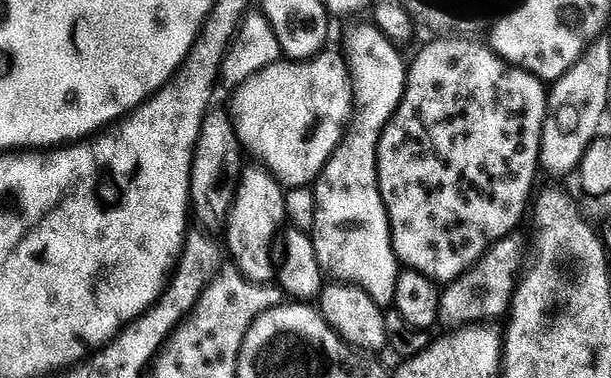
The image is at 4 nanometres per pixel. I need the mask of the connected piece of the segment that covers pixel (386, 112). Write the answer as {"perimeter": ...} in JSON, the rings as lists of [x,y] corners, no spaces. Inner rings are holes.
{"perimeter":[[[367,22],[354,28],[346,36],[345,55],[354,85],[354,111],[348,131],[341,144],[324,166],[313,185],[315,196],[315,226],[312,231],[315,254],[319,266],[327,277],[338,282],[356,284],[363,288],[377,304],[393,305],[400,261],[394,253],[390,237],[390,219],[378,185],[378,143],[388,122],[394,119],[400,102],[406,93],[407,61],[403,53],[394,48],[392,42],[373,23]]]}

